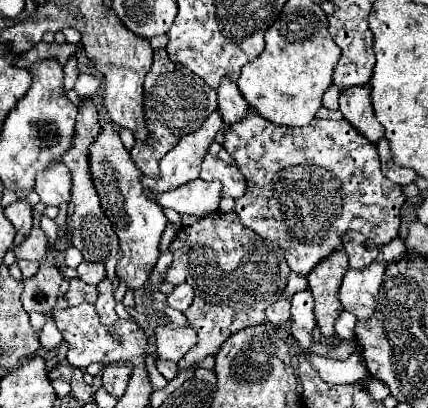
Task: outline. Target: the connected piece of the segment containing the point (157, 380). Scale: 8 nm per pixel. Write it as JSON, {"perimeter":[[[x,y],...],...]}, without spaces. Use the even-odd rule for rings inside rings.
{"perimeter":[[[151,355],[147,356],[145,359],[146,369],[150,375],[150,380],[152,381],[152,387],[154,391],[166,387],[168,381],[165,377],[156,369],[155,361]]]}

